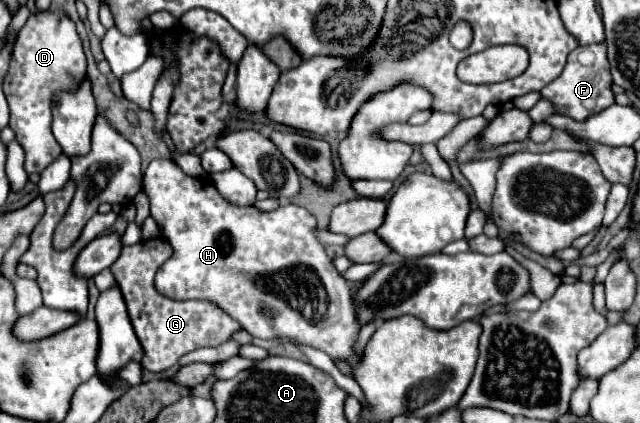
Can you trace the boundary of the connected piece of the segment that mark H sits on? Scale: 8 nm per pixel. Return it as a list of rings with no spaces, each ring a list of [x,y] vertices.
[[[156,159],[156,161],[152,161],[148,165],[148,169],[146,169],[146,173],[144,173],[144,187],[142,189],[144,189],[144,193],[150,199],[150,217],[162,227],[162,237],[172,245],[172,251],[174,251],[172,257],[156,273],[156,289],[160,293],[164,293],[166,297],[172,297],[172,299],[204,299],[204,301],[210,301],[210,303],[218,305],[220,309],[228,311],[228,315],[232,319],[236,319],[252,337],[260,337],[260,339],[288,337],[288,339],[296,339],[300,343],[306,343],[306,345],[322,349],[332,359],[350,359],[354,355],[352,353],[352,343],[356,341],[360,325],[356,323],[356,315],[352,311],[350,287],[342,279],[342,275],[334,269],[330,257],[324,251],[324,245],[314,237],[312,229],[316,227],[316,219],[304,207],[288,203],[288,205],[280,205],[278,209],[268,211],[268,213],[256,209],[254,205],[250,205],[250,207],[232,207],[232,205],[228,205],[228,201],[224,201],[220,197],[216,187],[212,187],[212,183],[208,183],[206,179],[196,179],[196,177],[186,175],[172,159],[166,159],[166,161]]]

